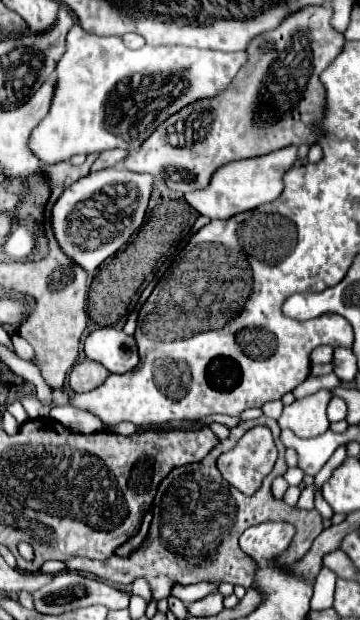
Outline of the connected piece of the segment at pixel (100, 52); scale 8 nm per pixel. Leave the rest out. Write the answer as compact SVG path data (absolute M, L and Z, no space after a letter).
M80 24L70 30L66 46L68 50L56 68L60 80L50 114L36 126L30 138L30 148L44 164L58 164L70 160L74 154L92 154L110 148L126 148L134 152L170 114L176 114L198 100L222 94L238 70L248 62L246 52L214 52L188 46L144 46L140 50L130 50L120 36L88 34Z

